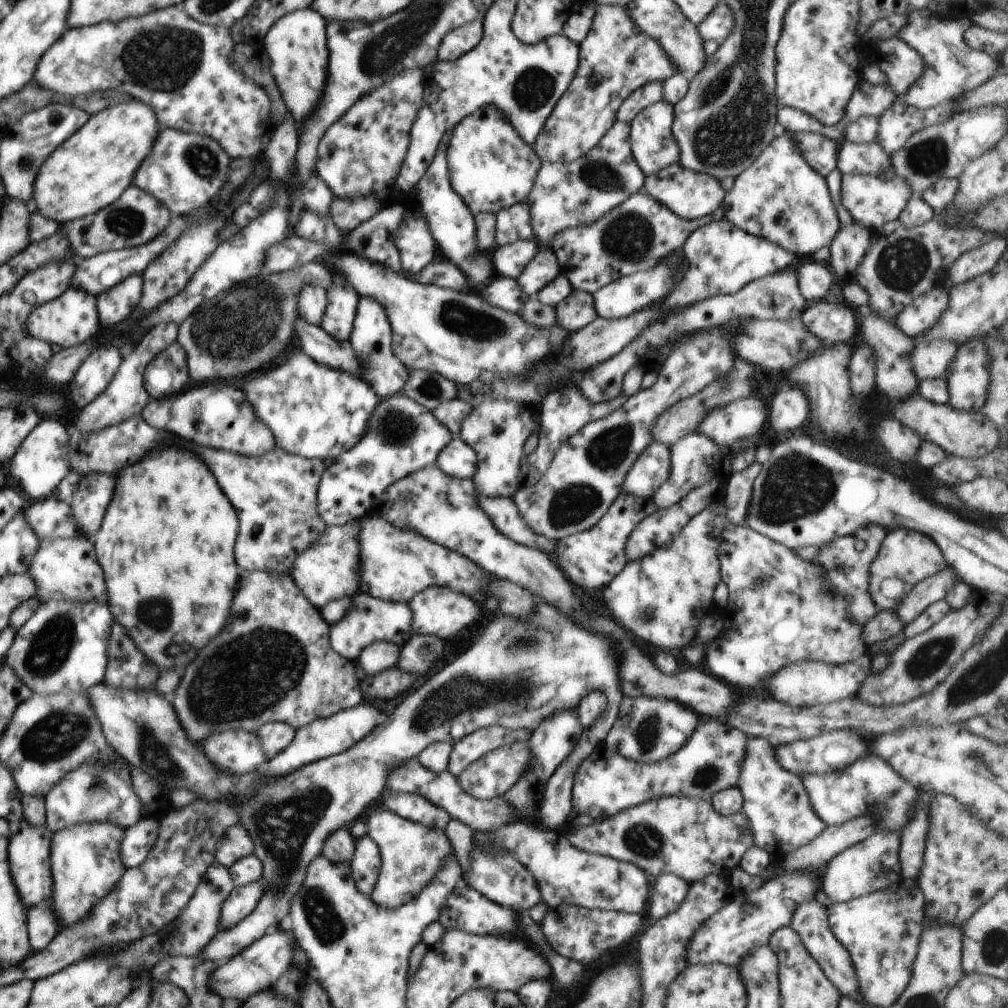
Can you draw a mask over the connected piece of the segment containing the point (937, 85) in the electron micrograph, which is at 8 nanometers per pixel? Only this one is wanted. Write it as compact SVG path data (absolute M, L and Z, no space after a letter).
M910 8L905 14L907 14L906 24L897 32L897 37L918 51L918 54L923 58L925 69L921 81L912 85L909 91L901 96L900 102L920 110L931 109L943 102L956 99L964 91L980 86L1001 70L998 58L990 56L987 52L977 51L965 46L963 36L966 28L968 28L966 20L933 14L928 9Z

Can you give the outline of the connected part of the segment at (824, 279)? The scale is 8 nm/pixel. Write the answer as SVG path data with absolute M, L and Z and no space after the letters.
M806 262L797 273L799 289L806 300L822 300L834 282L830 270L821 262Z

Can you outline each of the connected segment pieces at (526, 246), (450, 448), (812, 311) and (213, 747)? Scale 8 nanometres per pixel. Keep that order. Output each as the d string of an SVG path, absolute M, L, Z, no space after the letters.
M536 238L519 240L491 250L490 258L496 276L517 279L536 256L540 245Z
M454 435L438 453L435 463L449 477L472 479L477 469L477 460L476 451L462 437Z
M822 300L812 304L804 314L802 322L824 342L850 342L856 336L856 318L844 304L834 304Z
M226 729L220 732L212 732L204 742L202 748L216 766L221 770L243 775L255 771L266 762L266 756L260 746L255 733L249 733L244 729Z

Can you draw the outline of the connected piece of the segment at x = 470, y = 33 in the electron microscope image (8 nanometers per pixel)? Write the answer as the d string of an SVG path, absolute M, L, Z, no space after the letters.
M483 21L459 26L451 30L440 43L436 61L453 61L472 50L483 37Z

